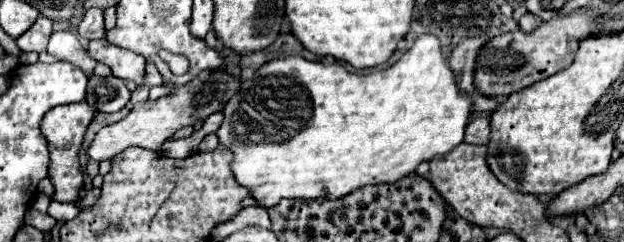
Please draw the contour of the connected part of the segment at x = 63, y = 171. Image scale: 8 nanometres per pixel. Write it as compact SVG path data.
M79 101L79 103L71 103L71 105L57 105L51 111L45 113L43 123L41 123L41 131L49 143L49 151L51 151L51 165L49 165L49 179L55 187L55 201L61 203L73 203L79 201L79 191L83 187L83 171L79 165L79 151L83 145L83 137L85 131L89 127L89 123L93 121L95 111L89 107L87 101Z

